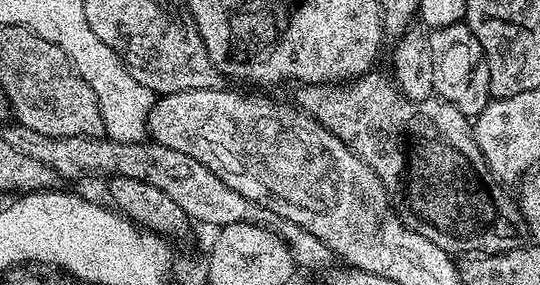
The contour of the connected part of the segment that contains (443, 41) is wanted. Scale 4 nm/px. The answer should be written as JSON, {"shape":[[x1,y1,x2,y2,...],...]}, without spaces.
{"shape":[[465,21,438,28,427,35,430,56,434,64,434,90,445,102,454,104,458,112,477,116,487,108,492,93,490,92,490,68,478,36]]}

